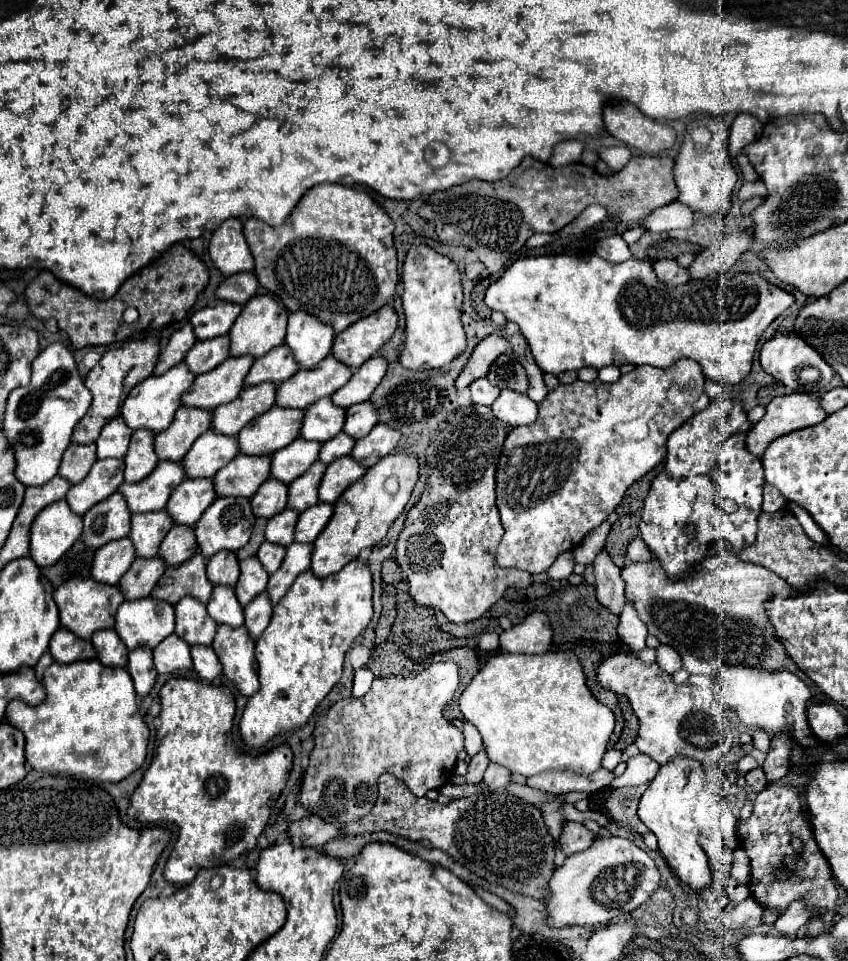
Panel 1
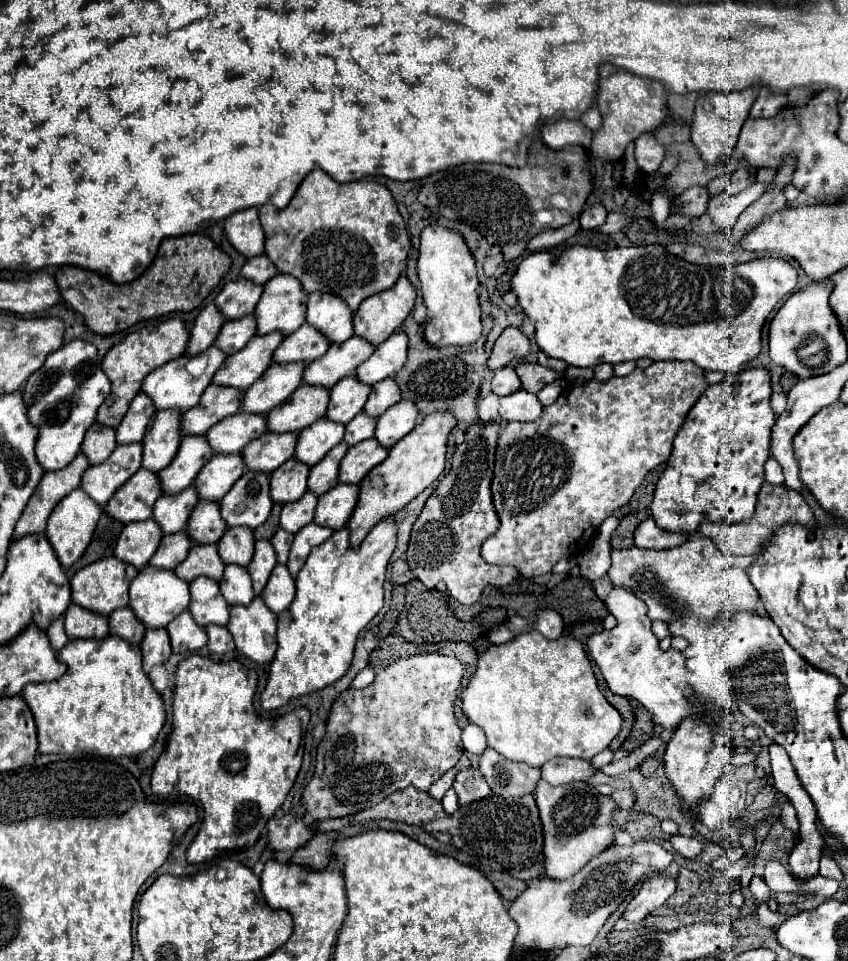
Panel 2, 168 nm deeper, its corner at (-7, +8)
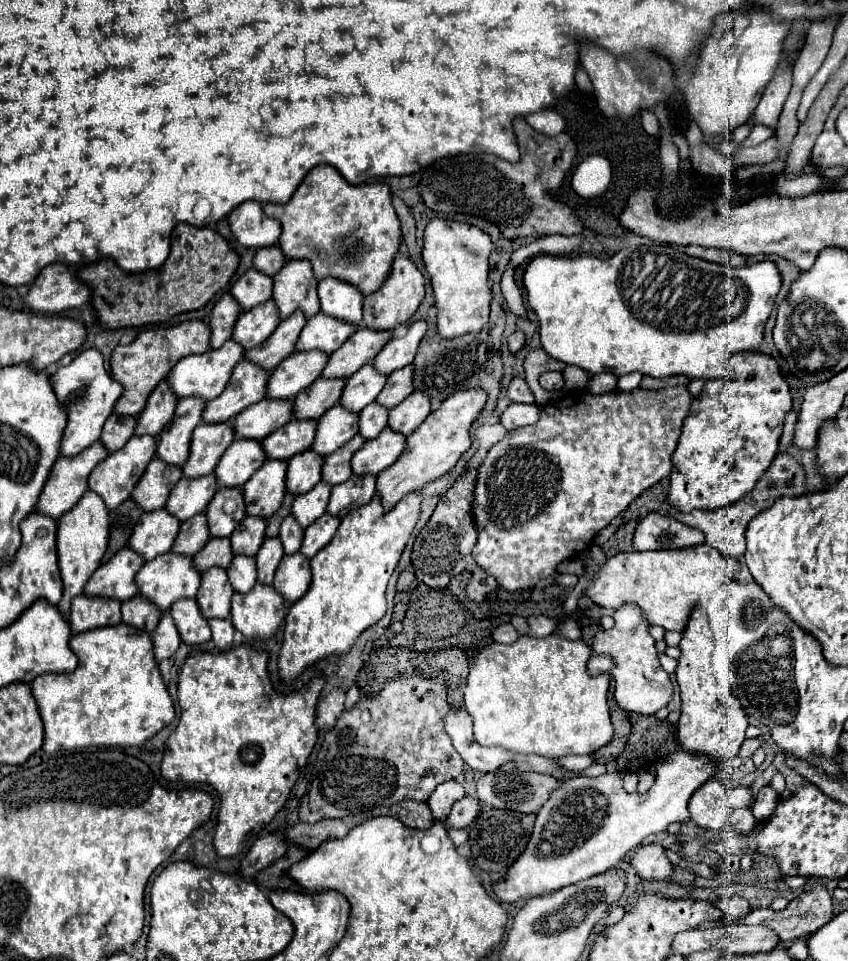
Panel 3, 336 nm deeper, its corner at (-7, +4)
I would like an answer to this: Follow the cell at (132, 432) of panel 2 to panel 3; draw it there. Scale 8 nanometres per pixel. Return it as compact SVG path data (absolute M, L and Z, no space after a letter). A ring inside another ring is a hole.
M161 381L149 395L143 413L139 415L135 435L159 435L171 423L171 417L175 413L175 401L179 399L175 397L175 393L171 393L167 381Z

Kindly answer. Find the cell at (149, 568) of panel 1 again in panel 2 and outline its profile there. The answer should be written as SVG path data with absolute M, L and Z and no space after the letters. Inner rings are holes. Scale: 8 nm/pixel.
M179 531L173 535L165 535L159 543L159 549L155 551L155 555L149 559L147 567L161 567L161 569L175 569L189 553L191 549L191 541L187 541L189 537Z

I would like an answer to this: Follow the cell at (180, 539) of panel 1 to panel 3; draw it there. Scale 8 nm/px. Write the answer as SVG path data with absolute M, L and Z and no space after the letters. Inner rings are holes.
M219 489L211 501L211 505L207 507L207 523L209 523L209 531L213 537L229 537L235 527L239 525L239 521L245 517L245 507L241 505L233 515L223 511L223 503L227 499L237 499L239 503L243 501L243 489Z

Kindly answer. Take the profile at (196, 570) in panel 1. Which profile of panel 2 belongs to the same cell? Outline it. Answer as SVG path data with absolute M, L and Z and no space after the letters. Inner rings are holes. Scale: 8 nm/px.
M193 545L187 559L175 567L175 575L189 583L201 575L219 581L223 569L225 565L217 553L217 545Z

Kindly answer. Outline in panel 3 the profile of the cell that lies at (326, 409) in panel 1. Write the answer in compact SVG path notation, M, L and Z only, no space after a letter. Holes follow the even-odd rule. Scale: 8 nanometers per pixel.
M367 363L347 379L347 385L343 389L339 403L359 413L365 405L377 399L379 391L385 387L385 381L387 381L387 375L381 375L379 371L373 369L373 363Z

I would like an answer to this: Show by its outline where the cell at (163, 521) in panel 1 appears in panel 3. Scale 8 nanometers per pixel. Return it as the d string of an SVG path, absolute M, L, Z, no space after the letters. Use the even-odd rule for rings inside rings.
M215 473L195 479L181 477L181 481L173 487L169 495L167 511L173 513L179 521L187 521L189 517L207 509L217 489L219 485L215 485Z

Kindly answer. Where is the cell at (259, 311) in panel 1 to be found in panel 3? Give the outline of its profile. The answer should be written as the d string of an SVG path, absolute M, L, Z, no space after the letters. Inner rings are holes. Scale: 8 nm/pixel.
M287 261L287 265L273 277L273 301L279 307L281 319L289 317L295 309L301 309L307 317L319 313L317 279L311 263Z

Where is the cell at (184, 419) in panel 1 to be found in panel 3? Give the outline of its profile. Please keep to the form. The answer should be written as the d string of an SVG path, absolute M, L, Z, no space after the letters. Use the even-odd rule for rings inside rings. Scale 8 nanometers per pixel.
M241 359L231 375L229 385L225 391L215 397L215 401L209 401L203 411L205 423L223 423L233 417L237 417L243 409L257 403L267 393L267 377L271 373L263 367Z

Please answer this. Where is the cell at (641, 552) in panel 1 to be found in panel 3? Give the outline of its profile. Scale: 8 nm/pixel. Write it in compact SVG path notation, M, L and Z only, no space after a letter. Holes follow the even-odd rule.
M653 511L641 519L635 529L633 545L637 551L659 551L659 549L687 549L705 541L699 529L693 529L667 513Z

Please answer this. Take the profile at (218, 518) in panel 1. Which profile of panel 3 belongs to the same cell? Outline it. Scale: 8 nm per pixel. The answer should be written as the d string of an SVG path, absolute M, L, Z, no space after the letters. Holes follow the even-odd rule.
M265 461L265 465L243 485L247 515L269 519L285 497L287 461Z

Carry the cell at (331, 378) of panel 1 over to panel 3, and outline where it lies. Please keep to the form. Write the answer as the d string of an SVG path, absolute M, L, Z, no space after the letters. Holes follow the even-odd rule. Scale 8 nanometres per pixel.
M357 329L337 351L329 355L329 363L323 369L323 377L341 377L349 379L365 363L373 361L383 345L391 339L393 331L375 331L375 329Z

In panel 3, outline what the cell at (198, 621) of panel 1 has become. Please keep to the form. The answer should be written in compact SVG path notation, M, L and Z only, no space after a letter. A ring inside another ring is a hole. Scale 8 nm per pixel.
M209 569L203 573L201 587L197 591L197 603L201 607L201 613L211 617L229 617L231 611L231 595L235 591L231 589L231 583L227 581L227 569Z

